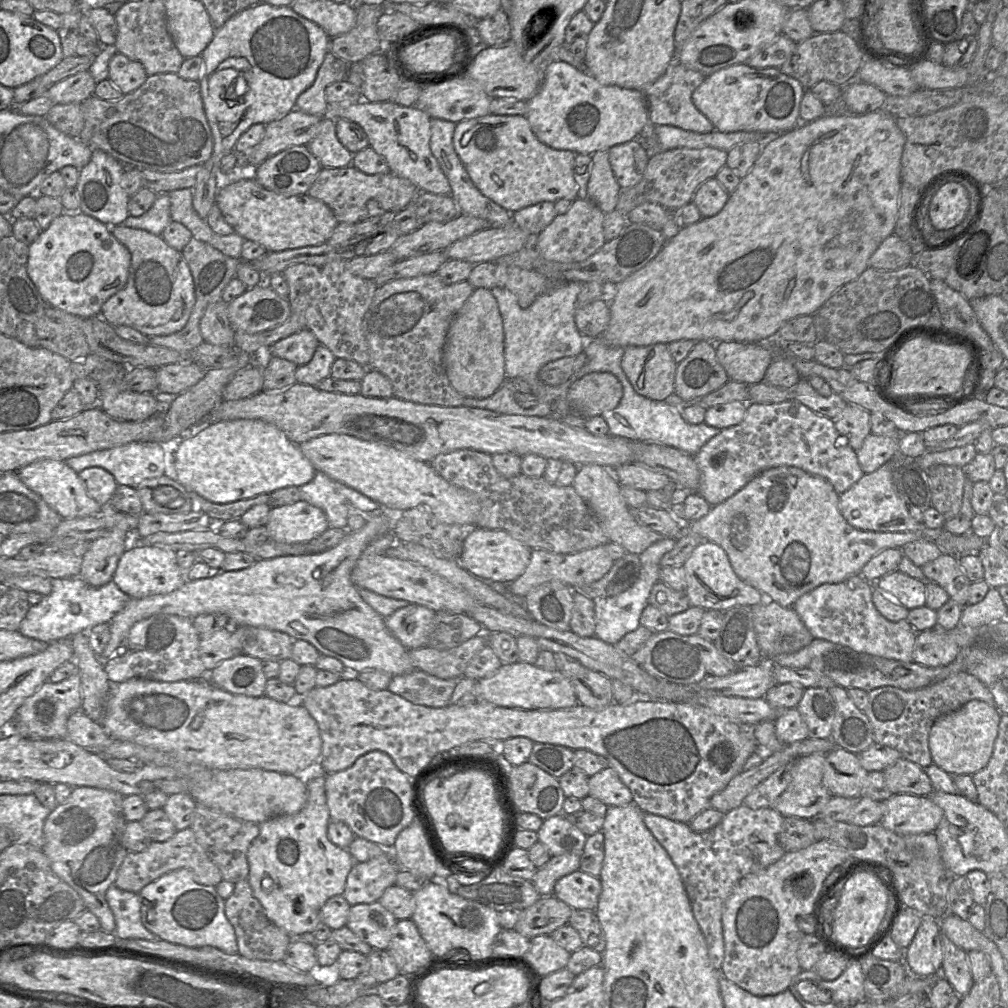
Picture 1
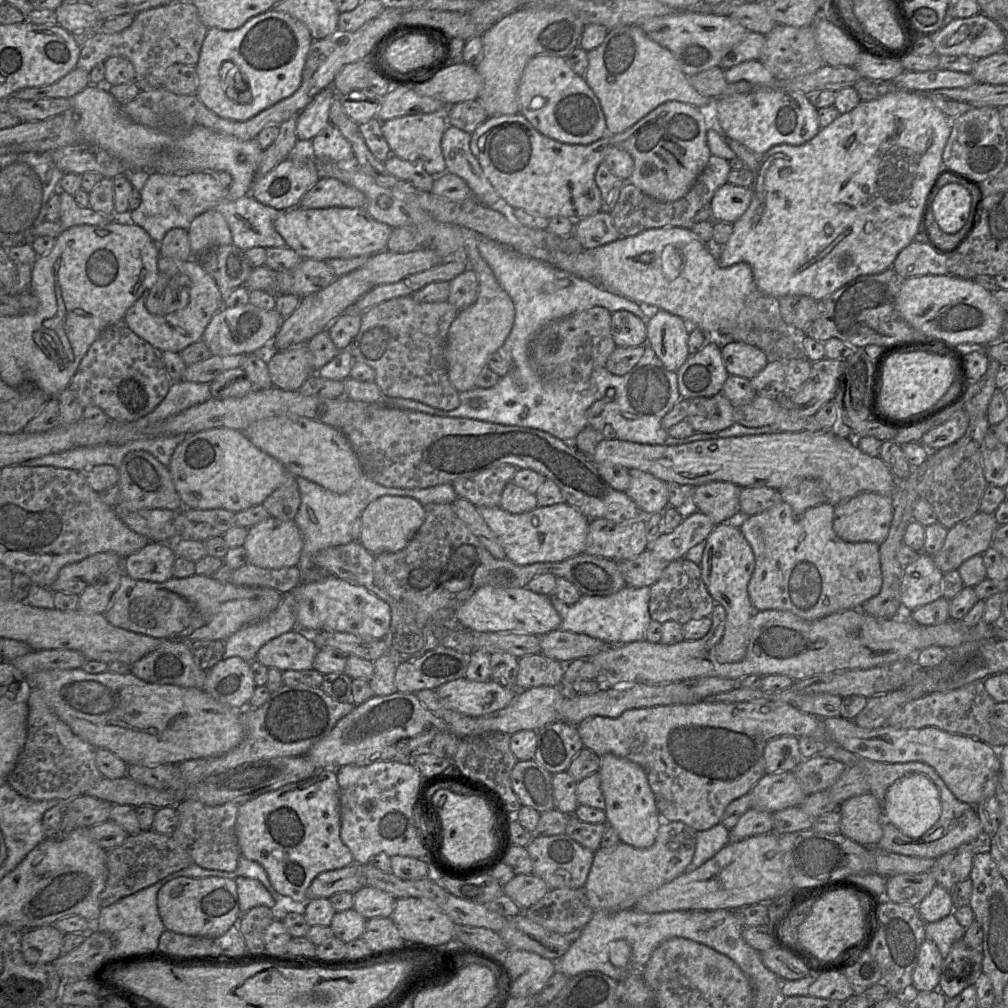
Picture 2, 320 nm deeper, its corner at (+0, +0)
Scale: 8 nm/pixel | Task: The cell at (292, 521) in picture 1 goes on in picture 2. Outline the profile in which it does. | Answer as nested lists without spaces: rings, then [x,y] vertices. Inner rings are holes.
[[[269,517],[248,529],[243,547],[248,563],[267,569],[297,566],[303,537],[293,520]]]

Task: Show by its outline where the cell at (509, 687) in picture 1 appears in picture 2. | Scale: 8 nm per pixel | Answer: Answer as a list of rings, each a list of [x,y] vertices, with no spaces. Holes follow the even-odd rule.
[[[460,678],[436,690],[441,703],[470,717],[480,717],[507,707],[517,696],[516,687],[504,687],[494,680],[475,682]]]

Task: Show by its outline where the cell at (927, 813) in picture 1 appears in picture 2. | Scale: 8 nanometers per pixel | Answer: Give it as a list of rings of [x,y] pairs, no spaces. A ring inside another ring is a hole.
[[[870,792],[852,797],[843,802],[839,809],[841,814],[841,834],[863,846],[876,846],[883,835],[881,825],[882,808]]]

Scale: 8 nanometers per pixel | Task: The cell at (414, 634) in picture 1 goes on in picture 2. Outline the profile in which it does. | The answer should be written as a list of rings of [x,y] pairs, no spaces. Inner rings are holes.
[[[333,574],[317,582],[302,582],[293,590],[297,606],[297,629],[304,632],[349,632],[384,639],[391,623],[389,605],[363,586]]]

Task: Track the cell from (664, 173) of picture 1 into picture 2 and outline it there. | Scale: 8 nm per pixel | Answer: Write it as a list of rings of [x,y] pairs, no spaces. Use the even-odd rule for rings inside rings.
[[[711,155],[706,167],[696,179],[688,193],[673,202],[656,200],[630,182],[626,182],[613,210],[609,213],[612,222],[619,232],[620,237],[637,235],[643,231],[662,227],[682,227],[691,229],[695,224],[711,220],[711,200],[715,191],[727,183],[727,177],[731,168],[728,160]]]

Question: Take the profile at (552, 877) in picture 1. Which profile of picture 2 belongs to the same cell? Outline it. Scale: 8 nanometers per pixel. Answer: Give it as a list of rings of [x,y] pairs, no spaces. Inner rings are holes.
[[[535,874],[515,875],[503,886],[503,892],[516,902],[521,909],[535,904],[550,890],[546,882]]]

